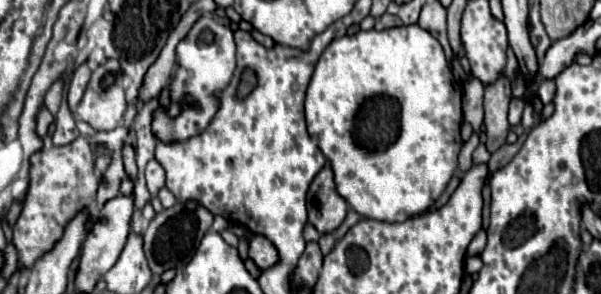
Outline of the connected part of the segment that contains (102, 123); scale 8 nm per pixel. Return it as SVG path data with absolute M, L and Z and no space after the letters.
M116 59L100 65L86 87L78 105L78 117L92 125L96 131L110 131L118 125L126 111L122 69Z

